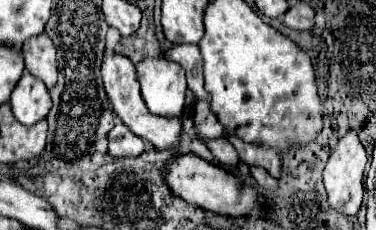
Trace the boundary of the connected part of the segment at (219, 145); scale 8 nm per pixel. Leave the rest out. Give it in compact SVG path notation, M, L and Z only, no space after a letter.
M224 136L212 138L212 140L204 140L204 138L200 138L200 140L208 146L208 150L214 154L214 158L220 164L224 164L224 166L236 166L238 164L238 154Z

